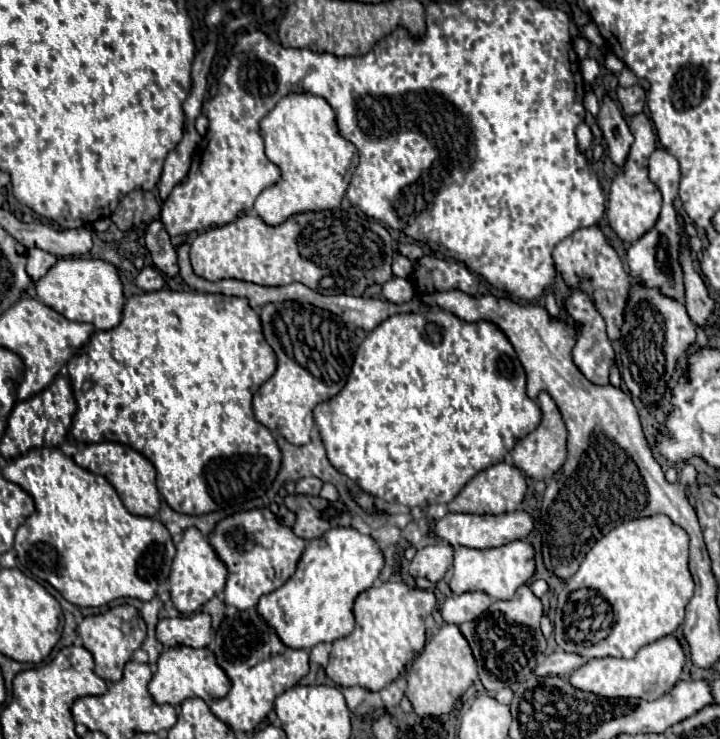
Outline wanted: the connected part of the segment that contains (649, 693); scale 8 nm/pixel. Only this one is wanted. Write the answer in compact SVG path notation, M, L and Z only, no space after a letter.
M669 635L641 647L633 659L615 659L615 657L589 659L589 663L585 663L569 677L569 683L575 689L591 691L601 697L639 697L653 701L665 695L677 683L683 665L685 665L685 653L679 641L673 635Z

